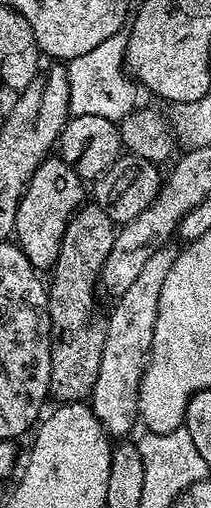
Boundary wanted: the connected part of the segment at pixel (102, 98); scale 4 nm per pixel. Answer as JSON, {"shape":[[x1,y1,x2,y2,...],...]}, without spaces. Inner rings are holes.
{"shape":[[120,31,111,35,109,39,105,39,105,42,101,43,100,46,93,47,93,50,89,51,88,54,77,56,71,62,68,62,69,103,72,116,94,115,118,123,138,106,138,88,136,82,130,78,127,72,127,49,128,32]]}

